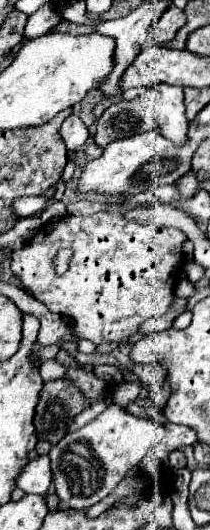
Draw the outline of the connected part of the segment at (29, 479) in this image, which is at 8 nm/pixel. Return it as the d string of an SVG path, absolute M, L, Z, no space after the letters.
M47 455L29 461L21 471L21 475L17 477L17 487L23 489L25 493L47 495L49 485L51 485L51 467Z

